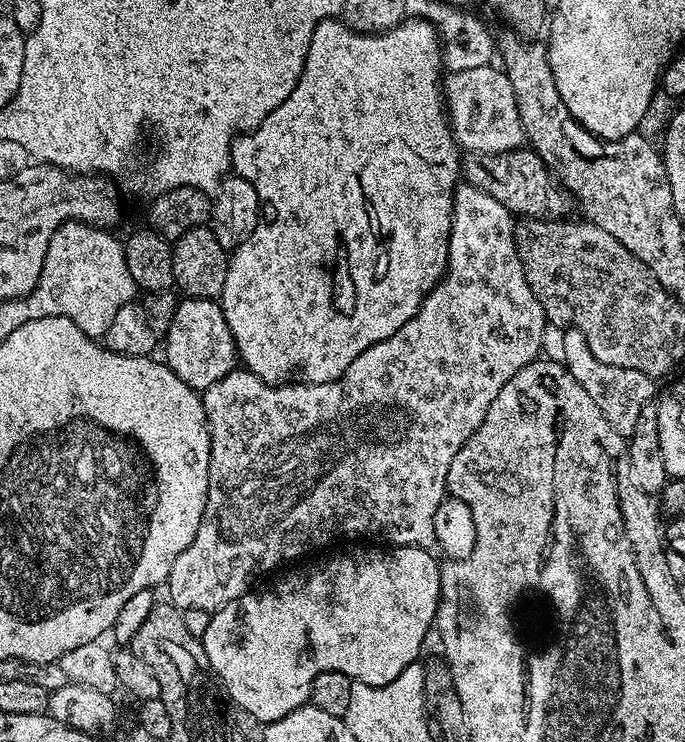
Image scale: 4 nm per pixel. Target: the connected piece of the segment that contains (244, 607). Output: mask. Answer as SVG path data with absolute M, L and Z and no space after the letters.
M376 547L380 548L352 548L349 552L336 552L333 556L326 557L325 560L316 560L313 564L308 564L305 568L290 573L285 580L278 581L276 588L270 589L269 592L249 590L234 602L217 608L212 613L210 626L206 626L206 634L202 637L202 643L206 650L206 658L216 674L216 679L220 681L227 699L233 700L231 703L235 707L254 714L254 718L258 718L261 725L267 726L273 724L275 720L282 719L286 714L305 707L309 703L311 683L314 682L316 675L324 671L340 671L351 677L357 684L386 686L386 682L394 682L394 678L398 678L398 674L402 674L406 666L415 664L421 659L420 647L423 646L428 632L430 636L436 623L436 611L440 601L440 564L431 556L433 553L426 548Z

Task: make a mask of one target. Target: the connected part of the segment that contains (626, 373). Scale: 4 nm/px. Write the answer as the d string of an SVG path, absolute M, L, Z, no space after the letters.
M564 328L562 350L564 367L580 383L582 390L586 390L590 398L594 398L598 410L606 414L606 422L610 422L614 430L618 430L621 436L627 438L634 430L634 422L638 422L638 414L642 414L642 406L653 403L657 395L657 381L642 373L641 370L623 369L622 366L600 362L590 352L586 338L576 328Z

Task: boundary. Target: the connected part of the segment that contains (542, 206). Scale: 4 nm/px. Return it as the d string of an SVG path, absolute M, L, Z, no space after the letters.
M520 148L515 152L503 152L497 156L469 152L461 159L460 170L463 183L478 186L478 190L490 194L490 198L498 198L498 202L502 202L502 206L506 206L506 210L511 212L513 217L559 220L573 215L572 195L558 183L542 162L542 158L534 151Z

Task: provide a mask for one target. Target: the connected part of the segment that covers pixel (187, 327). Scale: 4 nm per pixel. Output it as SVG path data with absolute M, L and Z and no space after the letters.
M181 299L174 310L170 330L162 338L162 352L163 348L168 369L178 374L186 386L197 390L214 386L218 378L226 378L226 374L238 368L236 343L230 334L230 326L226 326L224 311L216 300Z

